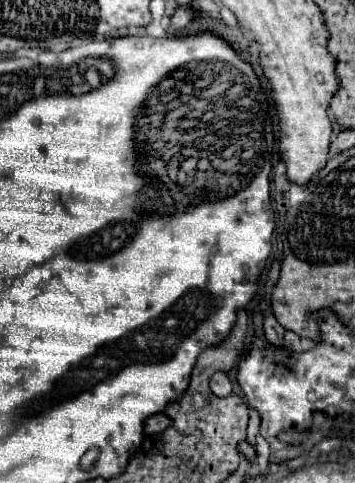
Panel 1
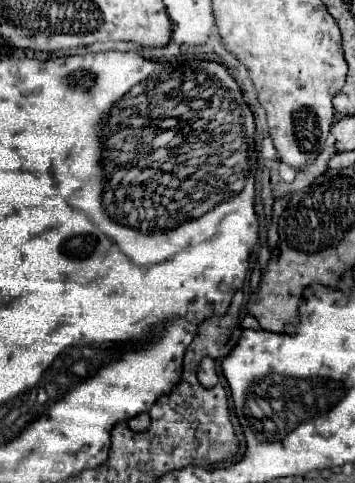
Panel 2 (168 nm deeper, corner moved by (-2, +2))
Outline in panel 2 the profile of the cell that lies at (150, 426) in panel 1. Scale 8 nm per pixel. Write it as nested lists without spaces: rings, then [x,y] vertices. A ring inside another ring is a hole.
[[[142,412],[142,414],[138,414],[138,416],[134,416],[130,422],[128,422],[128,426],[130,426],[130,430],[134,430],[134,432],[144,432],[148,426],[150,426],[150,416],[146,414],[146,412]]]

